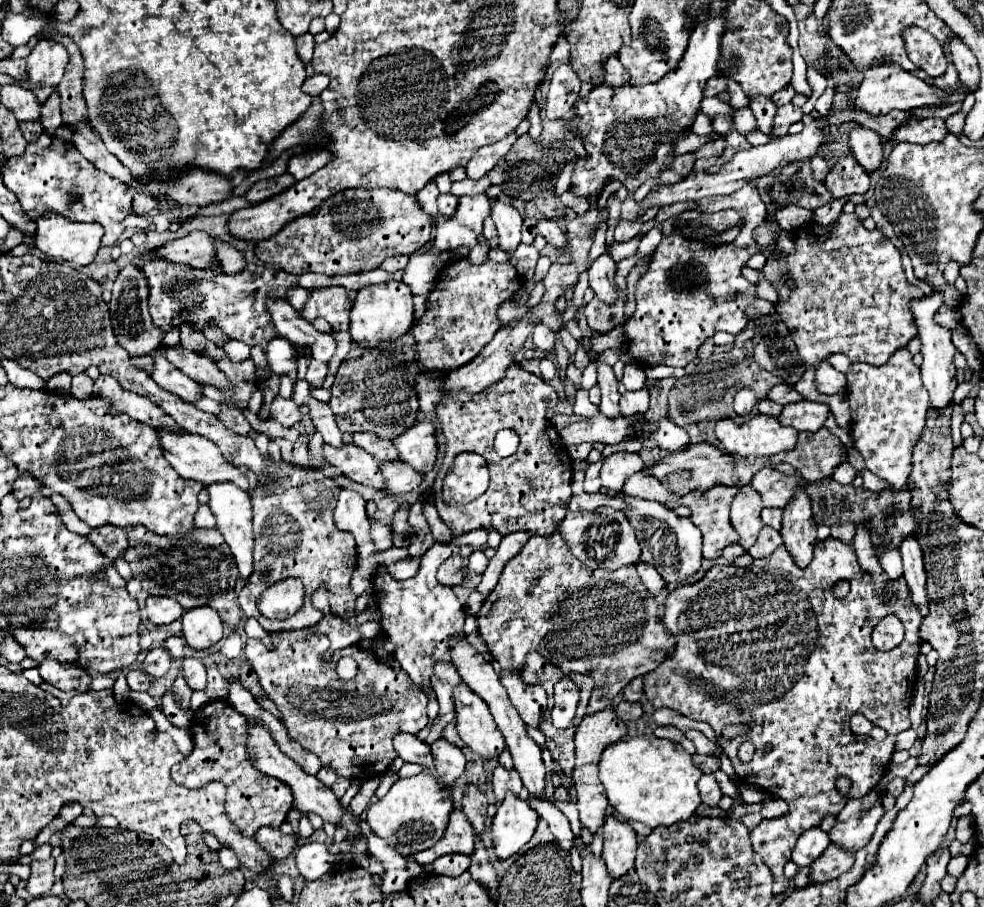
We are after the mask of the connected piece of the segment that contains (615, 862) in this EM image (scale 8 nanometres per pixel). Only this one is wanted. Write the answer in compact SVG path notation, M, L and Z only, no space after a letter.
M607 815L603 825L603 859L613 879L633 869L635 851L637 851L637 833L633 831L633 827L617 819L615 815Z

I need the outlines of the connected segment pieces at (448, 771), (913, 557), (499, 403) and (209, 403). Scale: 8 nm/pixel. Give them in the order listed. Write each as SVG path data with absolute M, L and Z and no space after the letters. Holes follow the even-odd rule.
M437 739L431 745L431 751L435 757L435 773L445 783L445 787L449 789L453 785L453 781L465 769L465 755L461 753L459 747L455 747L443 739Z
M907 535L899 545L901 557L903 557L903 575L907 579L907 585L913 593L913 601L919 603L921 615L927 615L927 595L925 595L925 569L923 569L923 555L917 539L913 535Z
M513 363L505 369L505 377L489 385L481 393L447 393L436 408L441 433L447 439L447 453L443 457L437 477L433 482L434 505L445 523L451 525L453 535L461 535L473 529L497 529L501 535L527 529L541 535L555 531L553 523L563 519L565 503L571 497L571 457L561 447L561 439L553 425L547 421L545 411L559 403L557 391L539 375L529 373L521 365ZM511 427L517 431L521 443L511 457L497 457L493 451L493 437L499 429ZM463 451L475 451L487 459L491 481L489 489L471 501L469 505L449 507L443 503L443 479L451 469L453 457Z
M202 396L199 400L194 403L194 405L202 411L213 415L218 415L220 413L219 403L206 396Z

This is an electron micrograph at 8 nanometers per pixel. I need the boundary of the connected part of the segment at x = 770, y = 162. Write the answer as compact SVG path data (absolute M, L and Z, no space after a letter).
M809 125L805 127L801 133L797 135L783 135L783 137L775 137L771 139L767 145L763 147L751 147L749 151L739 151L727 165L721 167L721 171L717 173L691 173L687 175L683 181L679 183L673 183L673 185L657 185L657 189L649 191L649 195L637 203L633 197L627 197L623 203L621 203L621 219L627 219L627 221L637 221L647 209L651 207L667 207L667 205L673 205L673 203L679 203L679 201L699 201L699 199L705 199L705 197L713 197L713 195L731 195L735 193L737 189L741 189L745 185L745 181L749 179L757 179L765 173L769 173L771 169L777 169L785 163L791 163L795 159L805 159L805 157L813 157L819 149L819 145L825 141L823 137L823 127L825 125Z

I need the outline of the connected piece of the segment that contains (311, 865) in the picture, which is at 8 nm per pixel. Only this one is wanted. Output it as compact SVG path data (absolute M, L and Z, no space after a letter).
M305 843L305 845L301 845L297 849L295 859L297 859L299 873L309 881L319 879L333 865L333 855L327 851L327 845L323 845L323 843Z

